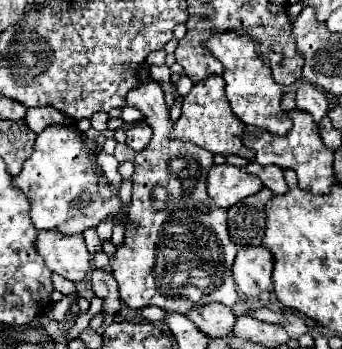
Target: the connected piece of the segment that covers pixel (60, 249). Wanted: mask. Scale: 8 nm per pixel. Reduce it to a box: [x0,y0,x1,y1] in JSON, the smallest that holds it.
[36,229,90,281]

